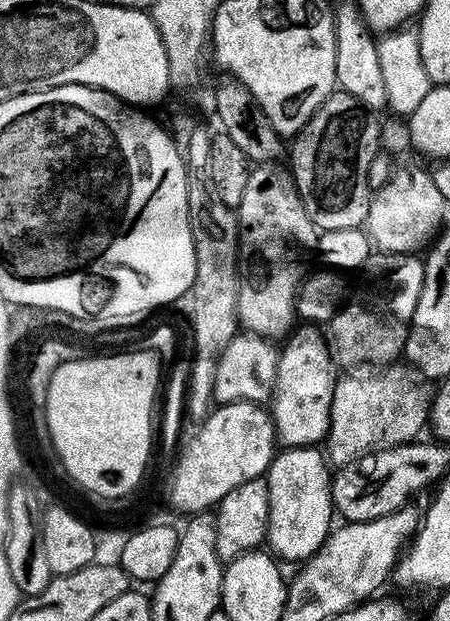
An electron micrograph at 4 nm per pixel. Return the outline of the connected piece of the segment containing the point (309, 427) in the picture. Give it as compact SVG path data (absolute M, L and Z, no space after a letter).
M304 324L301 327L283 343L285 346L280 350L270 399L272 426L276 429L277 443L284 448L319 447L327 439L330 408L338 381L338 363L328 351L325 335L321 331L319 334L315 325Z

